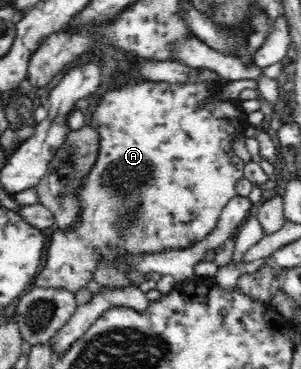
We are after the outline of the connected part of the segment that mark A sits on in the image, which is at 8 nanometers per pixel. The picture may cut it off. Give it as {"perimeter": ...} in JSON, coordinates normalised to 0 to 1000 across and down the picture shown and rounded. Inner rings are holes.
{"perimeter":[[[462,217],[442,230],[415,228],[346,252],[296,328],[296,341],[329,369],[322,436],[316,436],[312,453],[302,453],[302,463],[272,480],[266,504],[246,518],[266,572],[259,591],[239,612],[216,621],[189,618],[169,631],[156,691],[150,691],[150,721],[120,745],[106,775],[140,778],[143,783],[219,783],[229,794],[256,799],[262,789],[296,778],[296,767],[312,759],[309,734],[322,734],[322,724],[336,713],[379,724],[405,743],[435,740],[442,726],[422,710],[402,710],[409,696],[422,696],[422,691],[425,696],[442,696],[442,691],[508,691],[508,686],[542,686],[542,680],[621,675],[621,669],[641,669],[641,664],[681,653],[681,642],[701,637],[708,621],[721,621],[738,566],[748,566],[751,550],[791,531],[787,496],[807,485],[814,458],[797,425],[774,407],[774,382],[787,371],[807,369],[811,355],[821,355],[821,344],[837,341],[821,320],[824,306],[814,304],[807,287],[794,279],[794,268],[734,271],[728,266],[724,257],[738,238],[714,233],[701,217],[641,217],[638,222],[588,225]]]}

